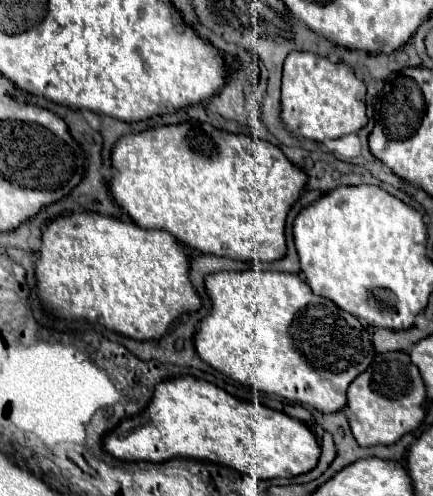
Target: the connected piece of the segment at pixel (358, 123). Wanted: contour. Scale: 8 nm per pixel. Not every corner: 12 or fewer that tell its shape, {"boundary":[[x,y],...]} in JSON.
{"boundary":[[307,51],[283,65],[281,123],[311,141],[367,125],[365,83]]}

